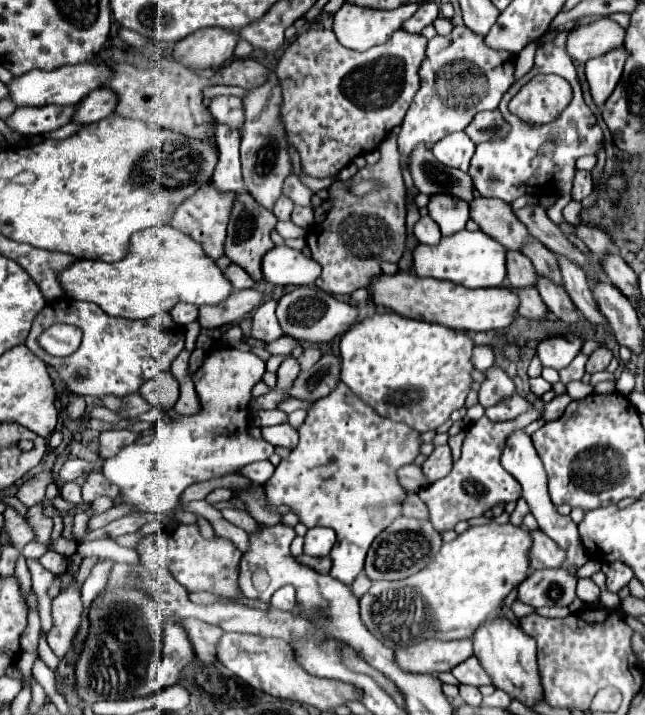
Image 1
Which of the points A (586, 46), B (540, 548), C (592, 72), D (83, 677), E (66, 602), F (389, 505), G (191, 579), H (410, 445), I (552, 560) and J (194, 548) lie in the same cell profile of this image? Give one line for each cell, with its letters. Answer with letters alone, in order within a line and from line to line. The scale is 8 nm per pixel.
A
B I
C
D
E
F H
G J

